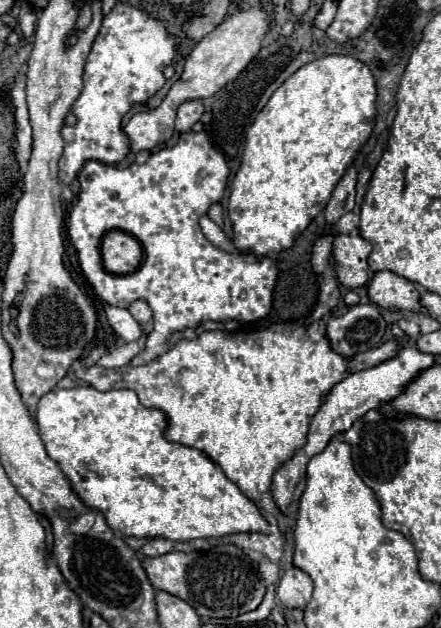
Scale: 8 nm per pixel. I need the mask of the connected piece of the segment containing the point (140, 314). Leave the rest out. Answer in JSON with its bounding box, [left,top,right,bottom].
[128,301,152,327]

